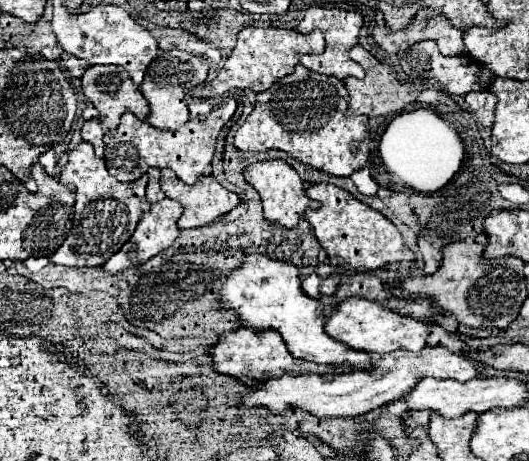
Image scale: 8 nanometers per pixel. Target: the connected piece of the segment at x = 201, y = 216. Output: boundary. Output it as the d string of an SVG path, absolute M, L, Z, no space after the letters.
M161 169L161 189L165 191L167 197L177 199L177 201L183 203L183 215L181 215L181 219L177 221L179 229L191 229L191 227L209 225L209 223L213 223L215 219L219 219L221 215L229 213L231 209L235 209L235 207L241 203L241 199L239 199L237 193L227 191L227 189L225 189L223 185L219 185L211 175L209 175L209 177L205 177L205 175L199 177L199 181L197 181L193 187L189 187L189 185L181 183L171 169Z

